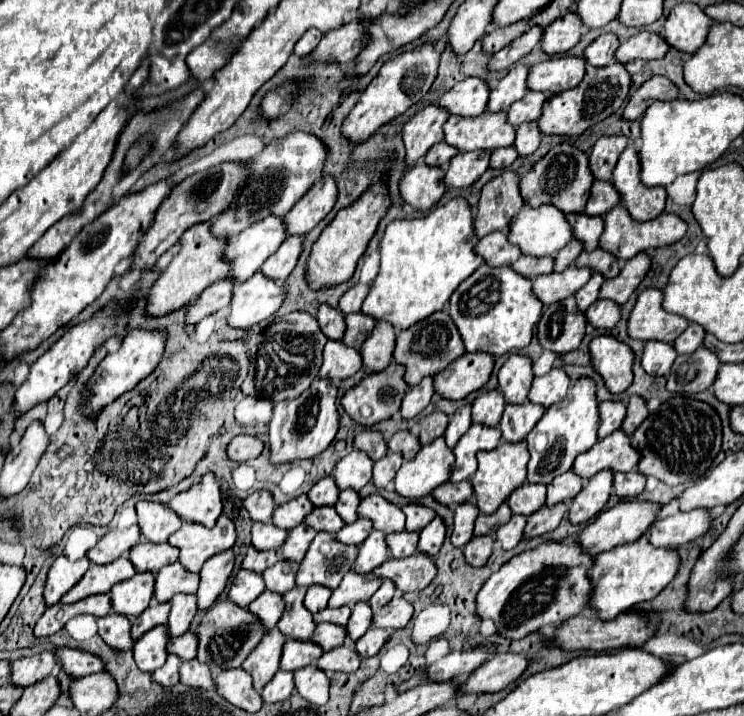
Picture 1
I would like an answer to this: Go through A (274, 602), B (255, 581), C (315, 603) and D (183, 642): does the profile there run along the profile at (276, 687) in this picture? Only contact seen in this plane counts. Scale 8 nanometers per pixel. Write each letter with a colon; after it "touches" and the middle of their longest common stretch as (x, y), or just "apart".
A: apart
B: apart
C: apart
D: apart

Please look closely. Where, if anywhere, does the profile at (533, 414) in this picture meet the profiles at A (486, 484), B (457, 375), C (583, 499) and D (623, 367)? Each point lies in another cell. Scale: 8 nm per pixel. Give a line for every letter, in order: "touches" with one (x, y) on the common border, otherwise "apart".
A: touches (511, 442)
B: apart
C: apart
D: apart

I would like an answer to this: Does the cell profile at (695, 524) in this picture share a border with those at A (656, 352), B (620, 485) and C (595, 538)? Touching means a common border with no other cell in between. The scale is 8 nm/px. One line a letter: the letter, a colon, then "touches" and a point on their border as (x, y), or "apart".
A: apart
B: apart
C: touches (649, 526)

